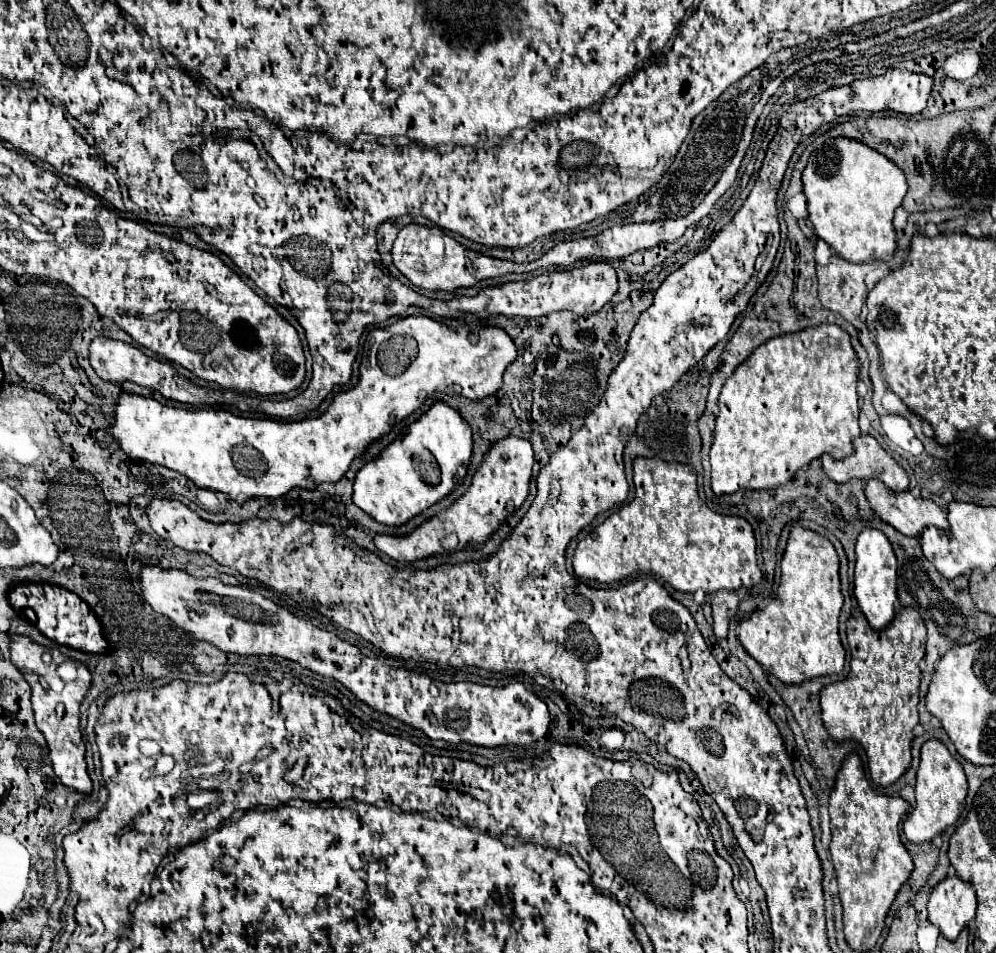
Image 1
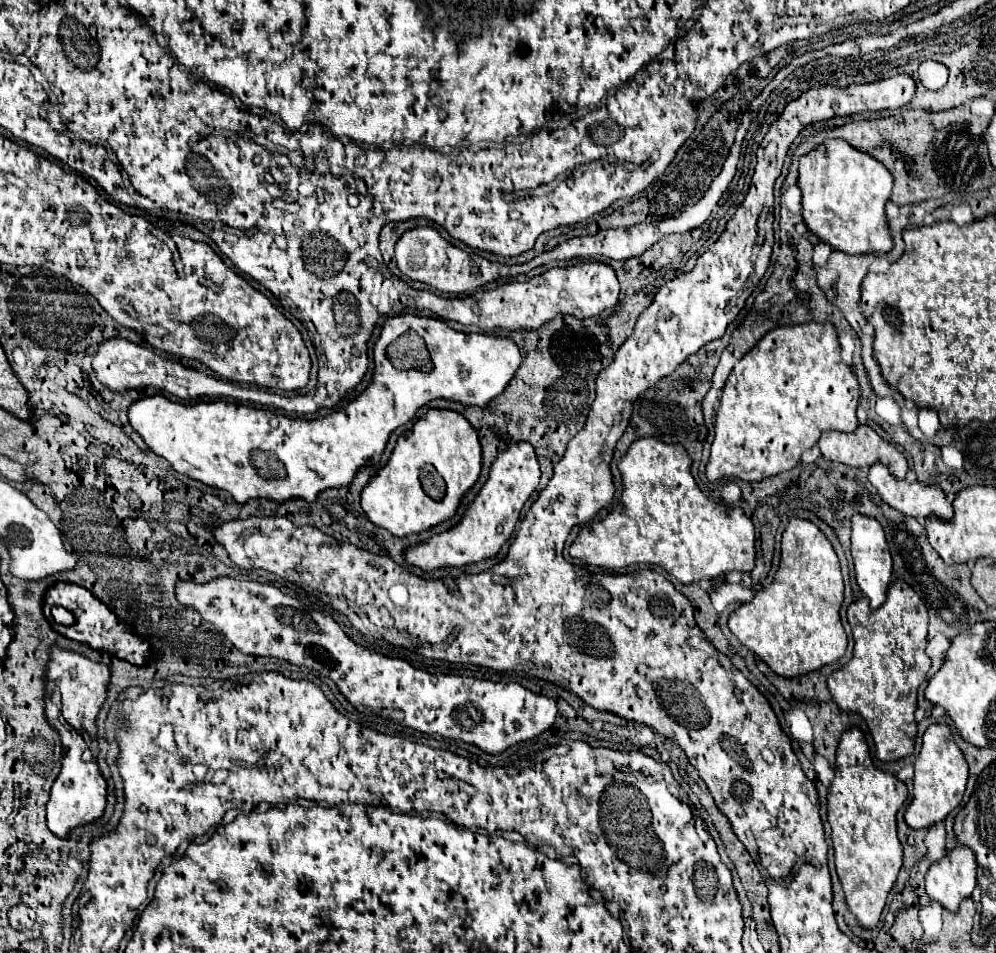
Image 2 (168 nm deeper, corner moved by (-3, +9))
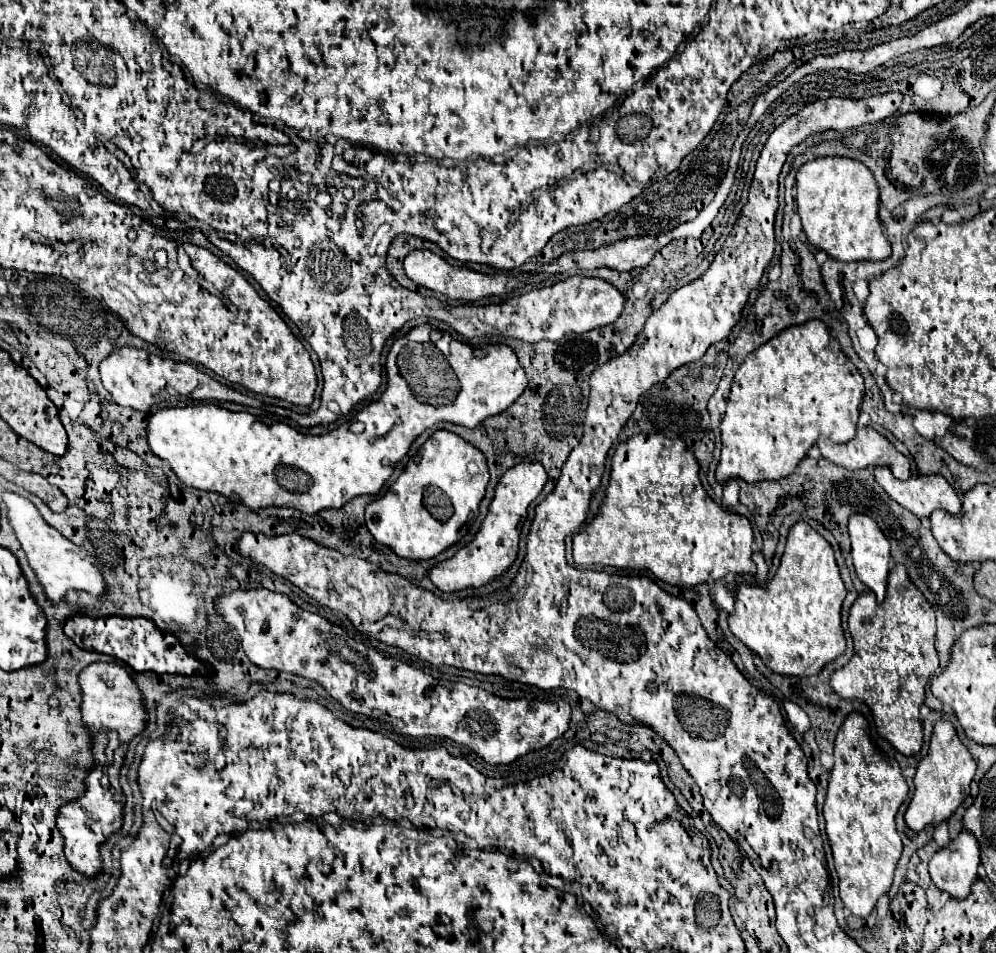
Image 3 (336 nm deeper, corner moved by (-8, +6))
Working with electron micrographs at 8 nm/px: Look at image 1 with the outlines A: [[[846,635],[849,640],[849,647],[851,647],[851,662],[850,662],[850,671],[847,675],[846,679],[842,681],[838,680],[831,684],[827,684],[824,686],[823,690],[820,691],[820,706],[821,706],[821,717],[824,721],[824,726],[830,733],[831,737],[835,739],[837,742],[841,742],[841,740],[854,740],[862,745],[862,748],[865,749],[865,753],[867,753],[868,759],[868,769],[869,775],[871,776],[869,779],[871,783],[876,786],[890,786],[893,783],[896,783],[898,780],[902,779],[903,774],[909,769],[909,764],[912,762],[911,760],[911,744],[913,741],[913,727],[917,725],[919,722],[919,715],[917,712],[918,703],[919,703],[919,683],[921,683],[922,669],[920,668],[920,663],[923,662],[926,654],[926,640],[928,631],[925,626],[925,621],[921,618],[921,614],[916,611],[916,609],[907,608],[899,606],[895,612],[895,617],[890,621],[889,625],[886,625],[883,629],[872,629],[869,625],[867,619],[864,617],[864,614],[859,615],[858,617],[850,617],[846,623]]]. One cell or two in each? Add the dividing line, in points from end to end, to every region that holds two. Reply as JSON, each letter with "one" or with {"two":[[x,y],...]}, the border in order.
{"A":"one"}

